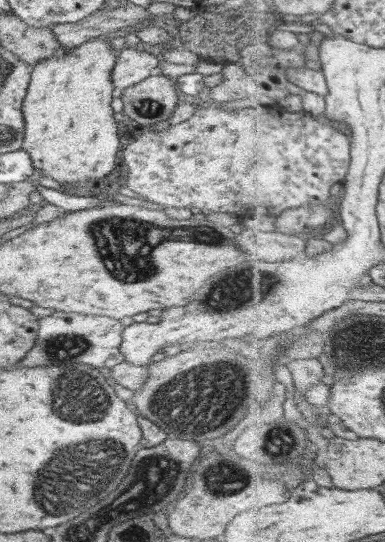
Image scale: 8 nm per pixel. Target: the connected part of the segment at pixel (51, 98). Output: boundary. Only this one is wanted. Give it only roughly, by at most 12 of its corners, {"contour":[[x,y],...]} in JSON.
{"contour":[[109,43],[30,68],[21,149],[60,185],[120,152]]}

